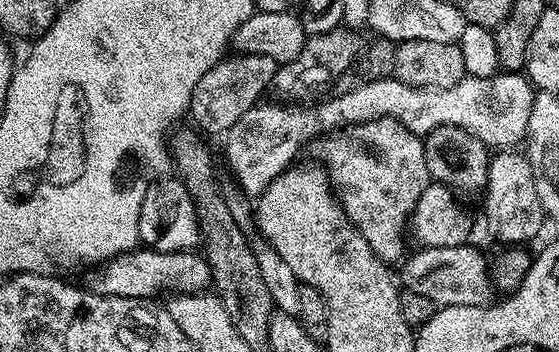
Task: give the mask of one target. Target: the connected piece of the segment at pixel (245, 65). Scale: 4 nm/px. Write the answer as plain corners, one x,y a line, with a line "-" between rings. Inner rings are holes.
238,53
223,56
222,60
216,62
196,83
196,91
192,91
192,99
188,110
189,116
194,116
193,124
203,134
218,133
225,135
252,106
259,104
261,95
265,89
269,90
274,83
274,76
279,67
279,62
264,55
252,55
251,53

